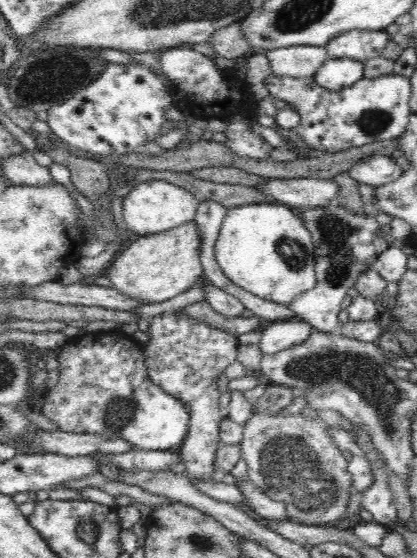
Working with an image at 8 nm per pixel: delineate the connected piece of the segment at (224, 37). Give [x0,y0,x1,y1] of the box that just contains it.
[210,21,254,59]

